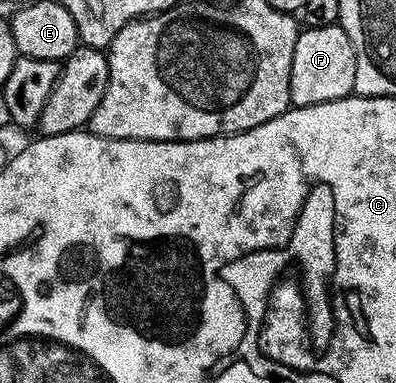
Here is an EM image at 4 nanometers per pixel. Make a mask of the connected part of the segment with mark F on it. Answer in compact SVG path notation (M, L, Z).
M339 24L333 26L313 26L310 30L302 29L298 33L295 40L295 56L291 56L291 76L289 77L289 101L294 107L314 106L315 104L323 104L324 102L338 102L340 98L348 98L354 93L353 85L355 84L355 76L357 75L357 53L351 44L351 40L347 36L347 32Z

